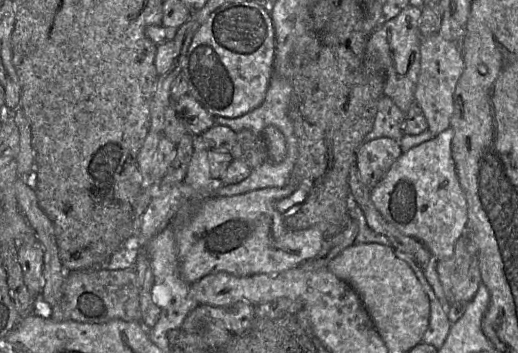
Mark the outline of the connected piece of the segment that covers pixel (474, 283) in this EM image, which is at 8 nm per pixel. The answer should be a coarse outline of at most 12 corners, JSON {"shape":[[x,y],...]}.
{"shape":[[458,239],[436,260],[450,305],[469,302],[482,283],[477,254]]}

